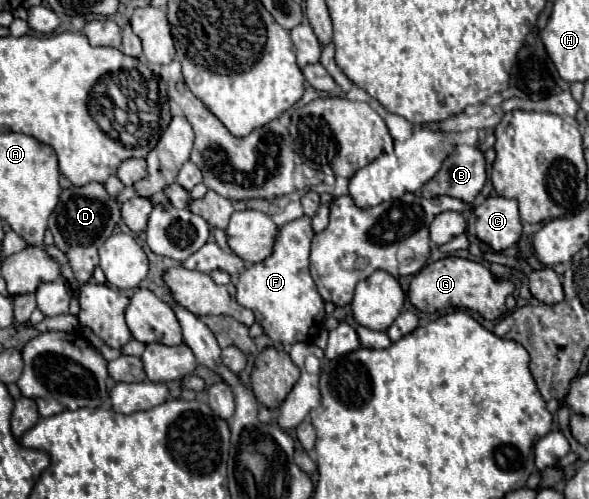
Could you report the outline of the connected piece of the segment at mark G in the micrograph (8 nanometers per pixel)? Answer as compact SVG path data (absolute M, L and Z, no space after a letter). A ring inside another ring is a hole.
M443 258L427 264L421 272L417 272L409 286L409 300L421 312L439 312L449 308L469 308L479 312L485 320L501 318L505 308L505 298L513 292L513 284L509 280L499 280L485 266L465 258Z

